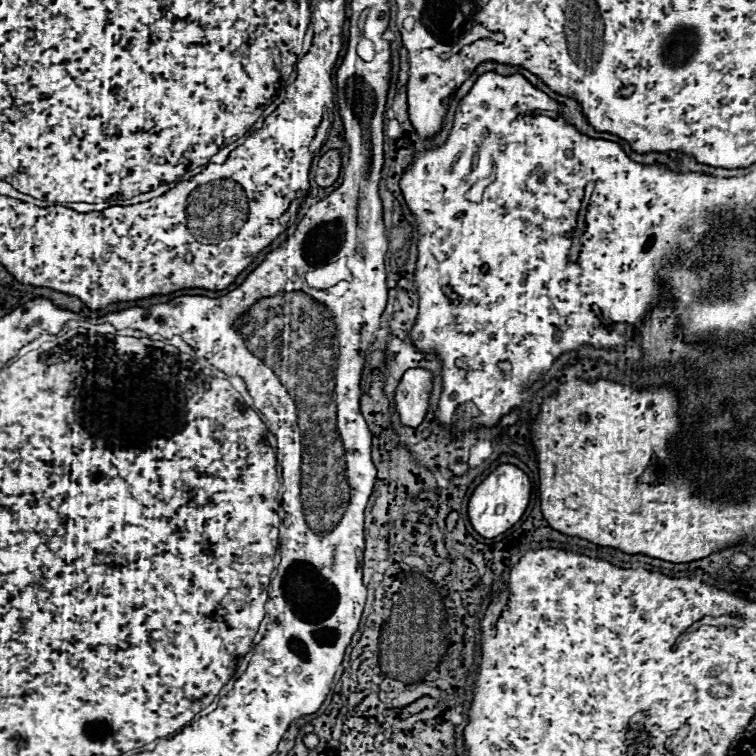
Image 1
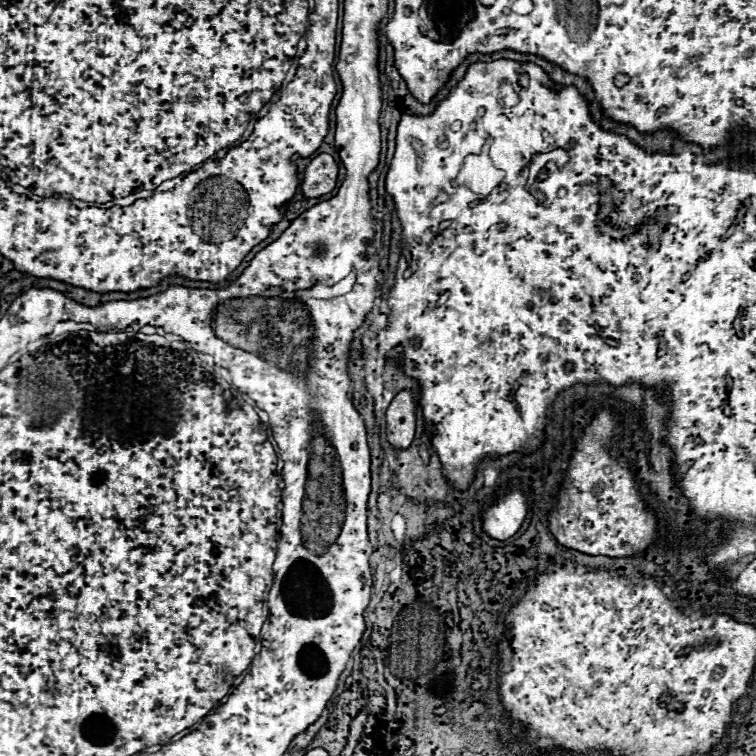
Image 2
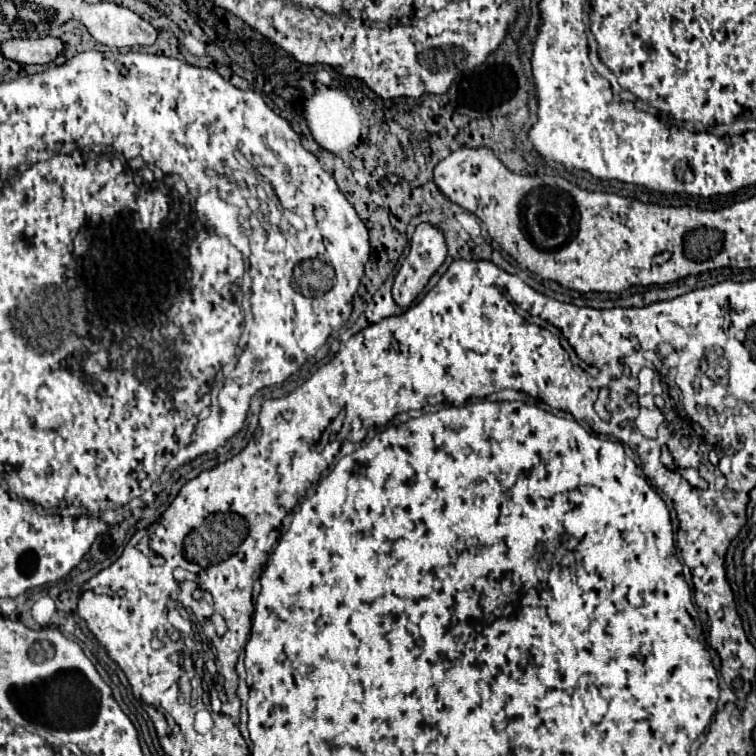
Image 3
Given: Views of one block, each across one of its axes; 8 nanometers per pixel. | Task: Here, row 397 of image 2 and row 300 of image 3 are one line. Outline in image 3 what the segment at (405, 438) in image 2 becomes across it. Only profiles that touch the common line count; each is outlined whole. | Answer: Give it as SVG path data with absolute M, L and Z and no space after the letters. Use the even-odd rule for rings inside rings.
M428 222L418 224L416 230L414 230L414 234L412 234L412 240L410 240L410 252L404 258L402 268L398 270L396 280L394 280L392 294L394 294L396 304L402 306L402 308L406 308L412 302L416 302L418 294L424 290L424 286L432 278L432 274L442 266L442 262L446 260L446 256L448 256L448 246L446 246L446 238L444 238L442 230L438 226L434 226L434 224L428 224Z

